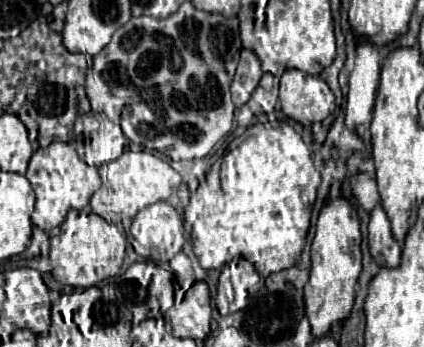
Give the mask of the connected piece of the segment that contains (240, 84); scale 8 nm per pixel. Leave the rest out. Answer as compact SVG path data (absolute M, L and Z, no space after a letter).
M242 49L240 63L238 63L238 69L236 69L236 75L232 81L232 99L238 109L250 99L250 95L258 87L261 77L262 69L258 57L252 51Z

